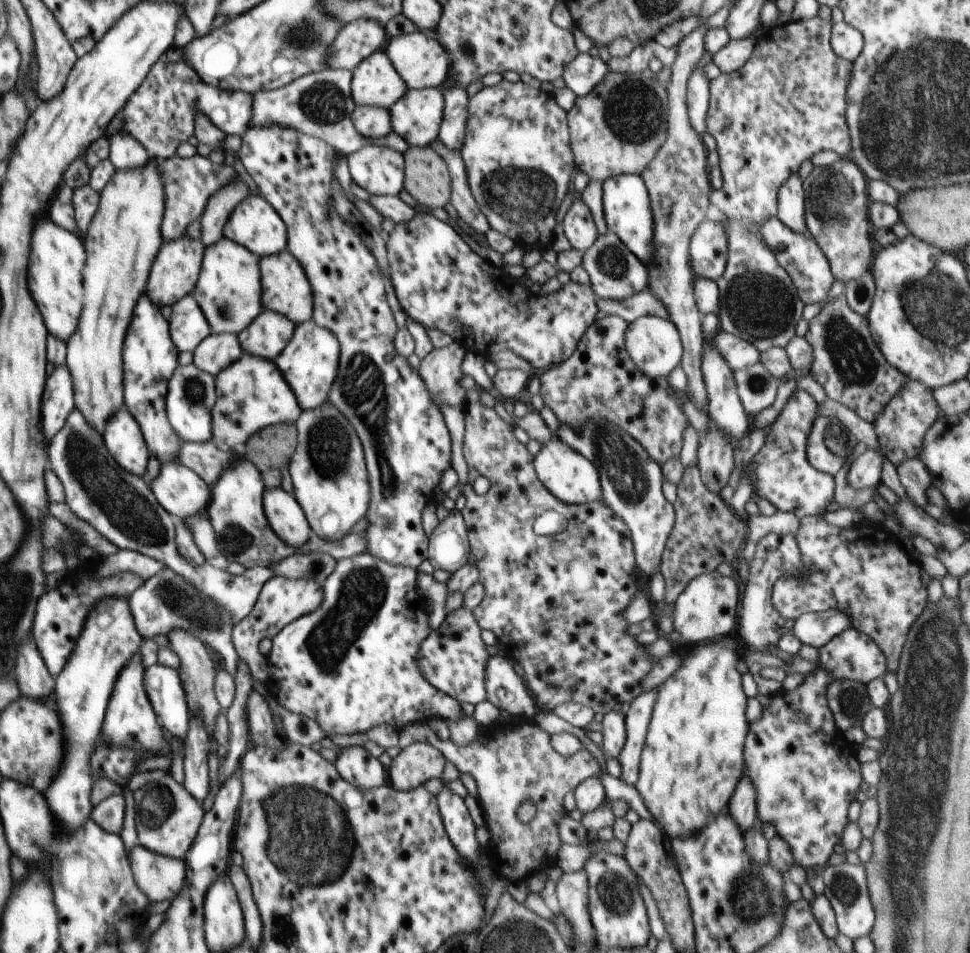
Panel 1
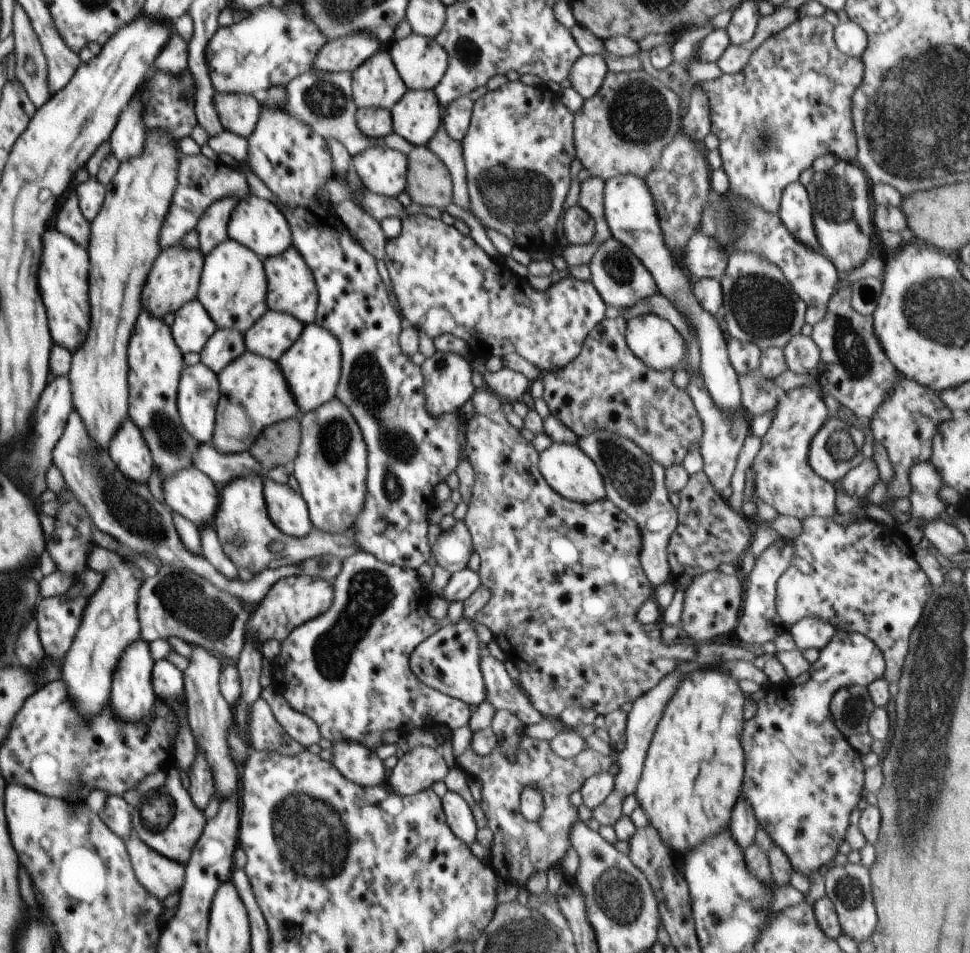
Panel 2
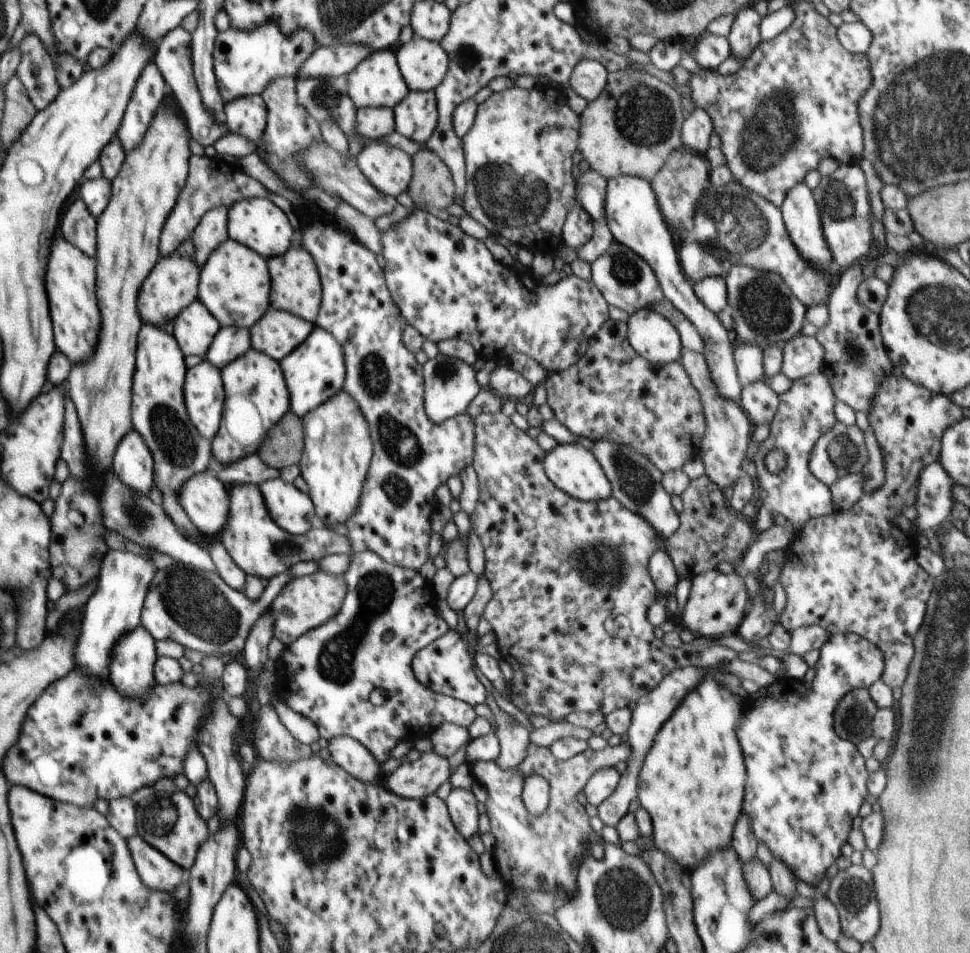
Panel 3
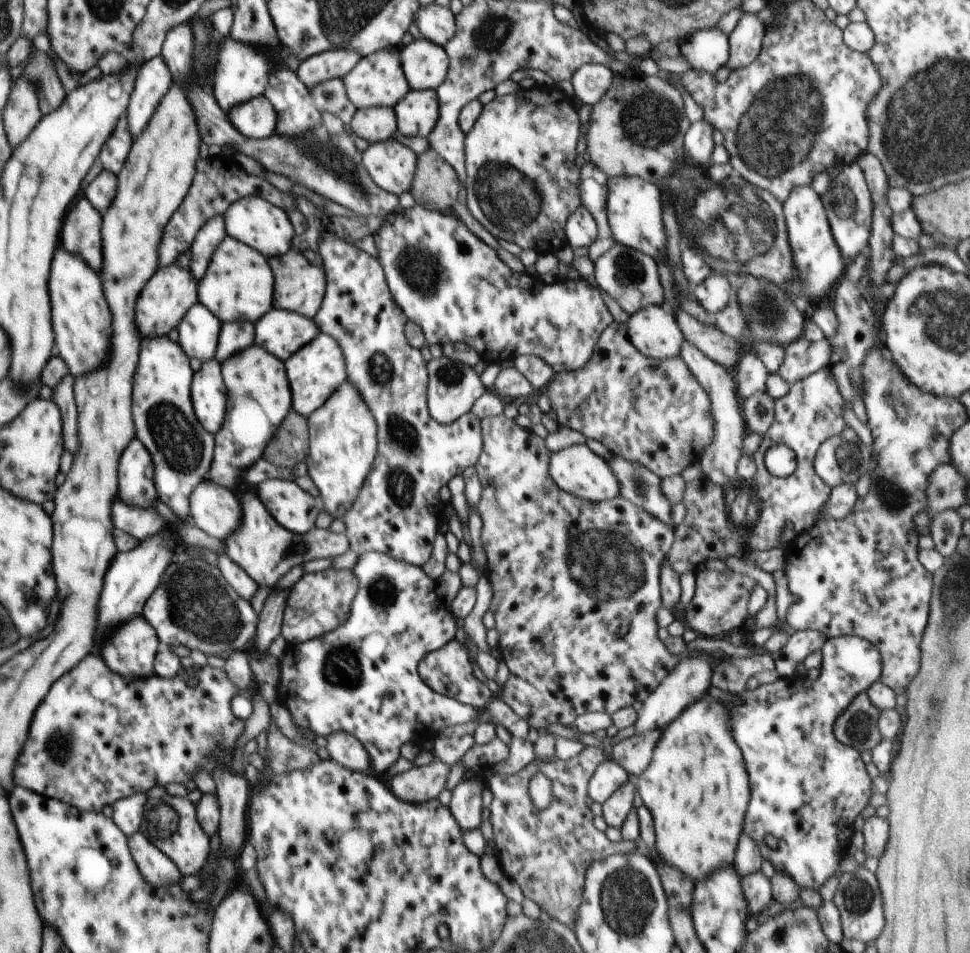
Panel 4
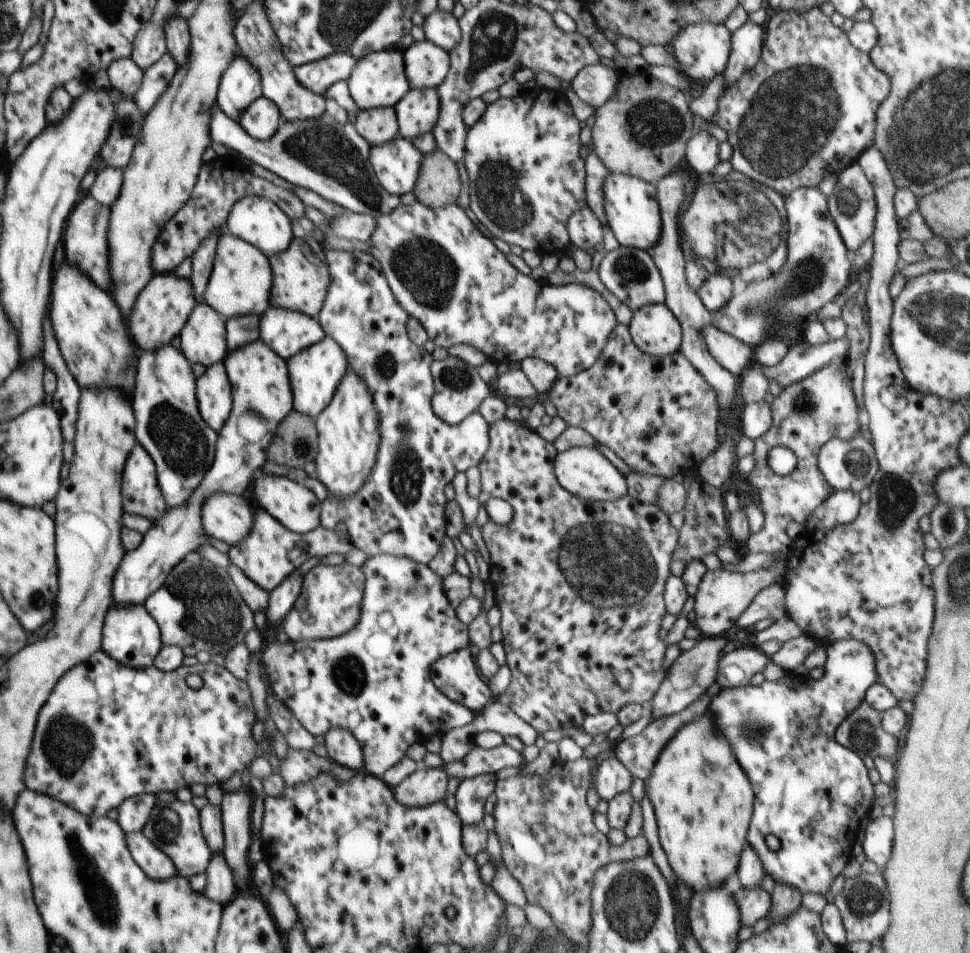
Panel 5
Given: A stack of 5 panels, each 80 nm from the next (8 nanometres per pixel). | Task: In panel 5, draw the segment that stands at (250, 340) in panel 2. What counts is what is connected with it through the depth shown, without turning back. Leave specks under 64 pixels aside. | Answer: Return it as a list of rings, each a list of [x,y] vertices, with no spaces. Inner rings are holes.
[[[270,306],[260,317],[259,330],[260,339],[284,360],[327,335],[317,318],[300,311]]]

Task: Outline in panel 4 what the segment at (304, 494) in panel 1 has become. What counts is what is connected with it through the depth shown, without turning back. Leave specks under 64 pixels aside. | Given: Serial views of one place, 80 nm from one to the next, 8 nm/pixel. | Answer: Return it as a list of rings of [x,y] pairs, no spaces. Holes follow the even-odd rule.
[[[346,379],[328,400],[307,417],[308,474],[320,491],[325,511],[340,518],[352,506],[377,453],[377,422],[358,389]]]

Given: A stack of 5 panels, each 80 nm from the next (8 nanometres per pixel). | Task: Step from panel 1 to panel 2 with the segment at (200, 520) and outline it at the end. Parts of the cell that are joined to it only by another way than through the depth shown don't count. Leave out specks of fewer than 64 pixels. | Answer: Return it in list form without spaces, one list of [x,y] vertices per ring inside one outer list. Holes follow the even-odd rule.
[[[202,526],[201,530],[201,553],[210,561],[210,564],[220,571],[226,578],[239,578],[237,566],[224,552],[214,526]]]

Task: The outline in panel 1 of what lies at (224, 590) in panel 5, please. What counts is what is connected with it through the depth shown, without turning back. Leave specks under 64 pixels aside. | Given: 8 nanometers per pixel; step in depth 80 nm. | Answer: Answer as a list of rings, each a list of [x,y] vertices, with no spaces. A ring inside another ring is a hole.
[[[162,567],[155,576],[148,578],[138,590],[130,594],[128,604],[134,626],[143,639],[152,639],[156,634],[167,635],[172,631],[184,631],[218,652],[222,656],[224,668],[235,676],[239,658],[230,635],[236,625],[231,619],[231,612],[174,569]]]

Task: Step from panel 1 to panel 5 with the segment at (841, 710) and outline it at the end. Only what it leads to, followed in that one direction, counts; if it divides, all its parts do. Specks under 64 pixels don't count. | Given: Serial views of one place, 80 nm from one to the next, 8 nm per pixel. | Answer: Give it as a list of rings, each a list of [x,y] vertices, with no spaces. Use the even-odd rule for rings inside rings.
[[[865,700],[858,709],[850,713],[838,726],[835,739],[846,748],[864,758],[876,748],[874,732],[881,727],[881,715]]]

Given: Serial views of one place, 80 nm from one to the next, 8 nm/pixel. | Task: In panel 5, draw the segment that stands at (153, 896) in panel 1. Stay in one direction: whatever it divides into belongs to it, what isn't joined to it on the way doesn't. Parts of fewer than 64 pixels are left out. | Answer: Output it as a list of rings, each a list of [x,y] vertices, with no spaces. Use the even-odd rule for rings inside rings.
[[[144,831],[125,833],[126,844],[132,858],[141,869],[155,881],[168,880],[177,875],[177,868]]]

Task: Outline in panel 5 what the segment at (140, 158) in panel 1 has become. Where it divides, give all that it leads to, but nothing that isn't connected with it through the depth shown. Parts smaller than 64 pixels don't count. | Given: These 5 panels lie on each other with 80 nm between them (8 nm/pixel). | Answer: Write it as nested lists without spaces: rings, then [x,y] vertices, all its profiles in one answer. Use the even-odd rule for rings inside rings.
[[[166,51],[166,54],[156,64],[144,71],[141,89],[132,97],[135,105],[138,105],[144,116],[164,94],[178,69],[179,66],[174,57],[171,57],[171,54]]]

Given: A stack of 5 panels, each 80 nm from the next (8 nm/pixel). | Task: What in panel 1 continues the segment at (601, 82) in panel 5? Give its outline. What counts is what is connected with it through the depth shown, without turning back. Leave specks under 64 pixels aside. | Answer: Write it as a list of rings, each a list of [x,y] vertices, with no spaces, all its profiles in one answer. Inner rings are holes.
[[[578,53],[576,58],[565,66],[562,77],[566,87],[573,90],[578,97],[585,97],[602,82],[608,71],[609,65],[600,57]]]

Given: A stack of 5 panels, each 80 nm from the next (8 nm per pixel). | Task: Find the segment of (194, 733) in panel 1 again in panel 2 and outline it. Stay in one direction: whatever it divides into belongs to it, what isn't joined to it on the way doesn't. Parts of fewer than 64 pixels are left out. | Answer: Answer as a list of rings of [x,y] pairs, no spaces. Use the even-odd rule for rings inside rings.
[[[199,750],[194,764],[188,774],[191,782],[188,792],[194,801],[194,804],[203,812],[210,798],[215,794],[215,782],[206,760],[205,754]]]

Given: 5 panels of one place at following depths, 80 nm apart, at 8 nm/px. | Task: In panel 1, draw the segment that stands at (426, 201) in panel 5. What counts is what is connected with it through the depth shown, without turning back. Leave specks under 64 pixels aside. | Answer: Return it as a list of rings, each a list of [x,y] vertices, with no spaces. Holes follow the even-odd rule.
[[[430,145],[410,146],[403,157],[406,192],[424,207],[445,208],[451,199],[451,176],[445,160]]]

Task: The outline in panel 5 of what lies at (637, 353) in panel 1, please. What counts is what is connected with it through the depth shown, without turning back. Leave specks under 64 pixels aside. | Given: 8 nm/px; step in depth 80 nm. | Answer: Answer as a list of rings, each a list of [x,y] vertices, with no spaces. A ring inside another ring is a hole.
[[[665,303],[644,305],[636,309],[629,331],[636,346],[653,357],[677,353],[681,347],[681,324]]]

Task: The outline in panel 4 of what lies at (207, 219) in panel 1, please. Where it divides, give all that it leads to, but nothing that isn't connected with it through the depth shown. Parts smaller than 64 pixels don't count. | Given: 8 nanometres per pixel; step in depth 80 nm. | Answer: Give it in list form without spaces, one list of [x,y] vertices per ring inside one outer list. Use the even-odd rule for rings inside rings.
[[[216,214],[197,232],[190,248],[192,253],[190,269],[197,285],[206,274],[213,252],[226,235],[225,218]]]

